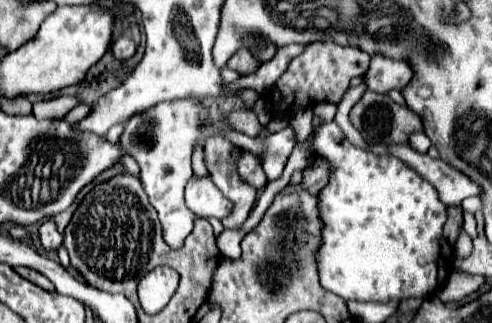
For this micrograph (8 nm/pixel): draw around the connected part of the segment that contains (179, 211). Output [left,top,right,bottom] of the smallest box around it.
[121,99,207,249]

